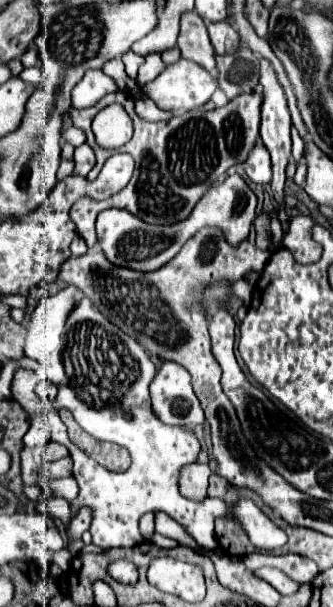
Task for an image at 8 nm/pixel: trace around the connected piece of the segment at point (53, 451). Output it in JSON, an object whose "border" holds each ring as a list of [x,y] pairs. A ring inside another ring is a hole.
{"border":[[[51,441],[51,443],[47,445],[45,455],[43,455],[43,463],[51,463],[51,461],[55,461],[57,457],[65,457],[65,455],[69,455],[69,451],[67,451],[63,445]]]}

